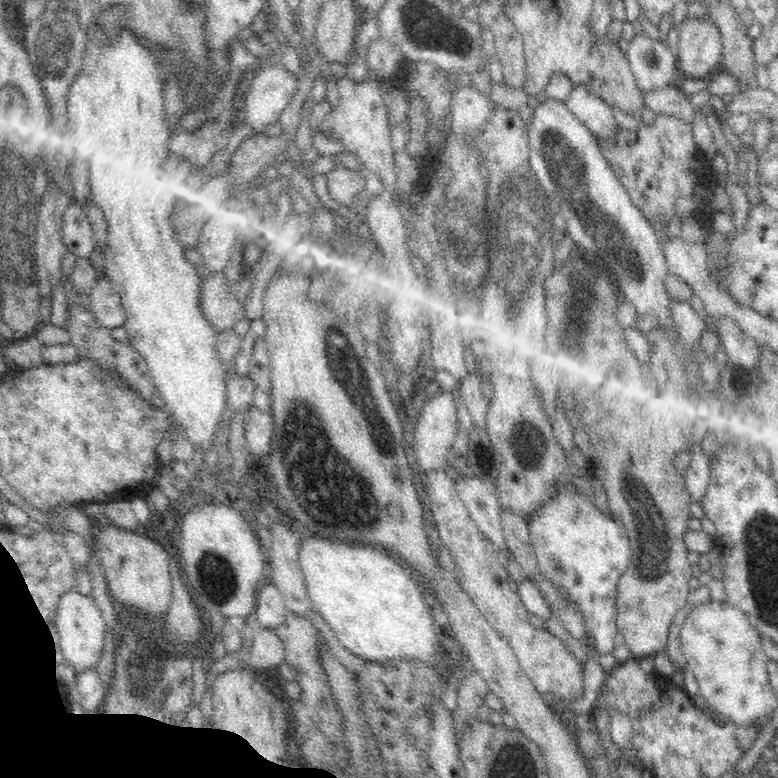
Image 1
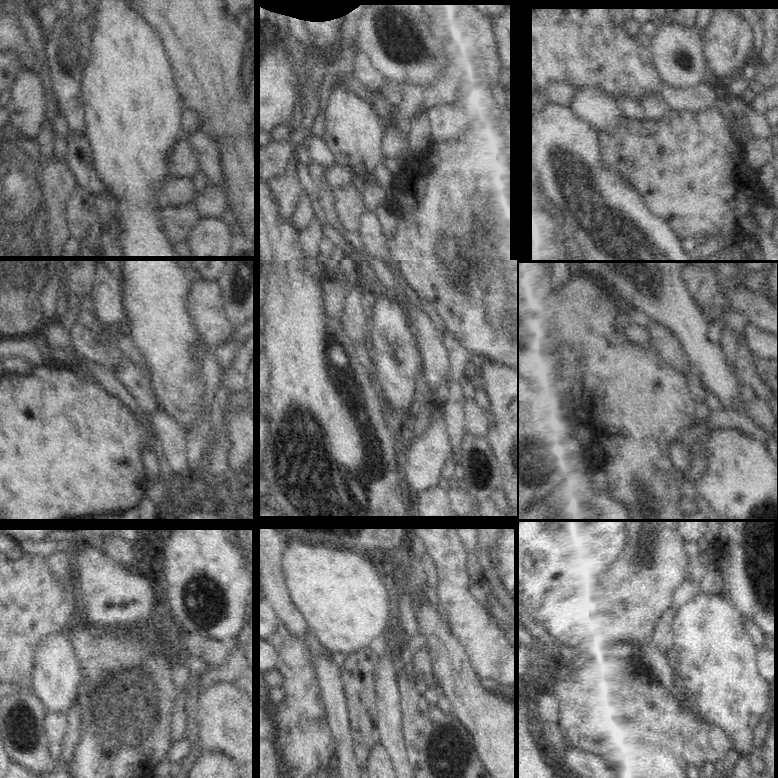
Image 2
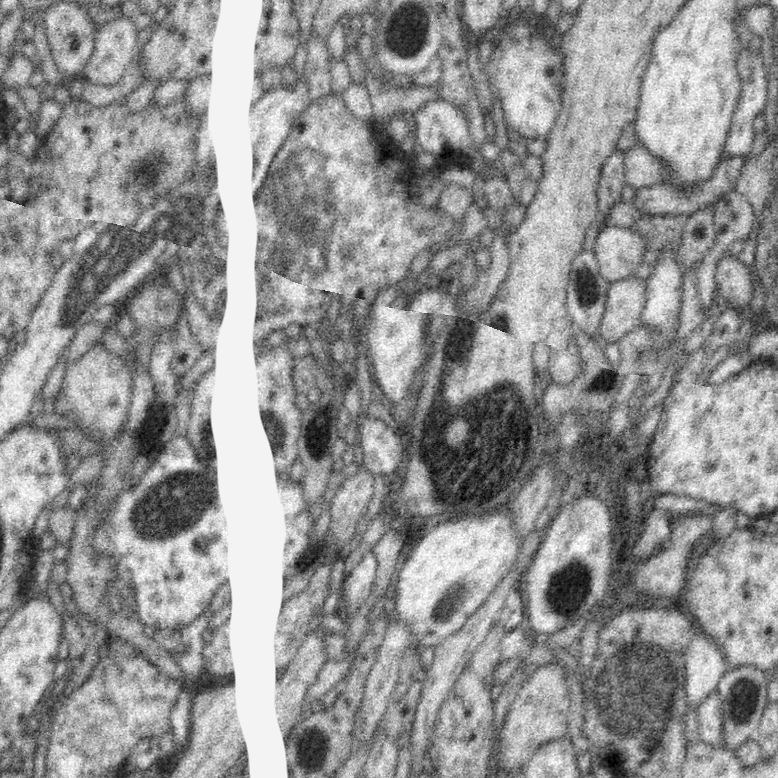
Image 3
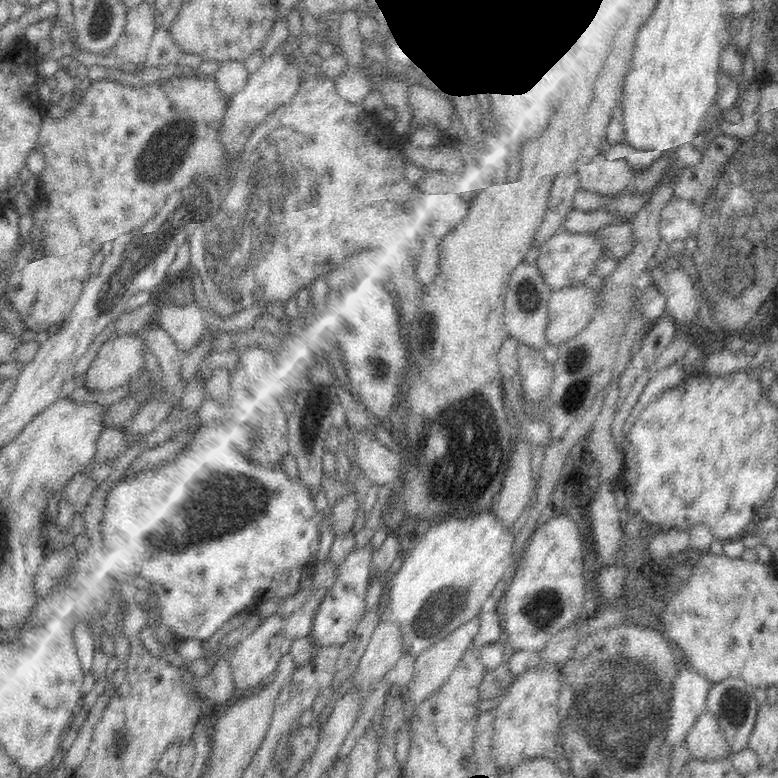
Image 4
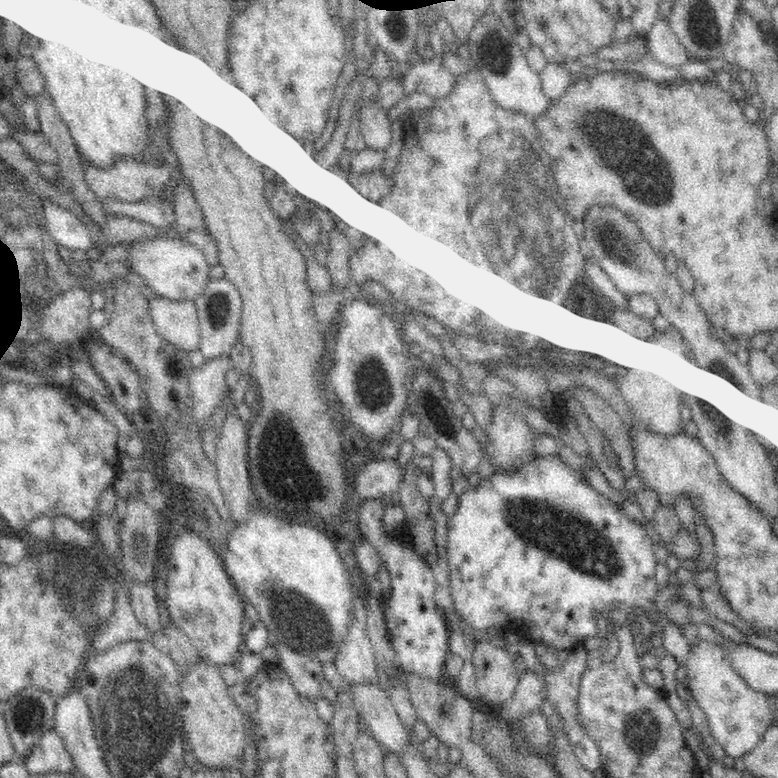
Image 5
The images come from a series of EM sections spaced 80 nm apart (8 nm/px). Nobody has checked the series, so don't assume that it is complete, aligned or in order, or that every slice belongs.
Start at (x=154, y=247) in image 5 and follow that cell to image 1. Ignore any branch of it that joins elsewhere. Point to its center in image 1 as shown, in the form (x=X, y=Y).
(x=215, y=241)

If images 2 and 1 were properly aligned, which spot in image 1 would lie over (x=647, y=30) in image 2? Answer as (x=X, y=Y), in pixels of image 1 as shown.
(x=624, y=30)

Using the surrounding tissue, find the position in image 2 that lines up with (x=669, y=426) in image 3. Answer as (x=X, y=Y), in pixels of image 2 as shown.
(x=119, y=445)

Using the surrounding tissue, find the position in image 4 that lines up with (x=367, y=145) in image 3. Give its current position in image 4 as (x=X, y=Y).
(x=353, y=131)

